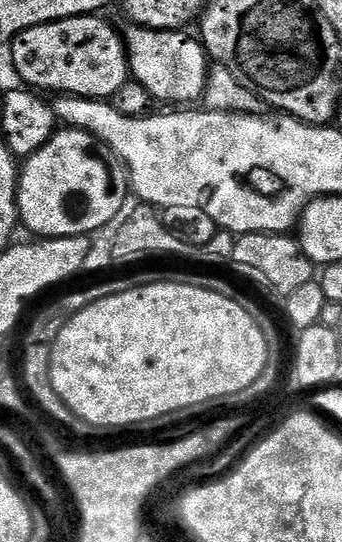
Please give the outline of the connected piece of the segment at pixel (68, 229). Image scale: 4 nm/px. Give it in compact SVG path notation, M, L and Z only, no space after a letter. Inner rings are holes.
M65 128L54 132L40 150L20 165L17 215L37 238L89 236L122 215L125 195L128 197L130 192L129 173L113 149L80 128Z

